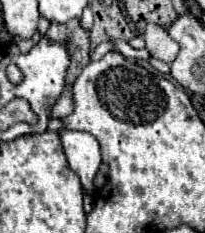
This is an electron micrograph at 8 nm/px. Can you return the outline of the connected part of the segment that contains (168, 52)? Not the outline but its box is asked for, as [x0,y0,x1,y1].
[143,24,179,64]

